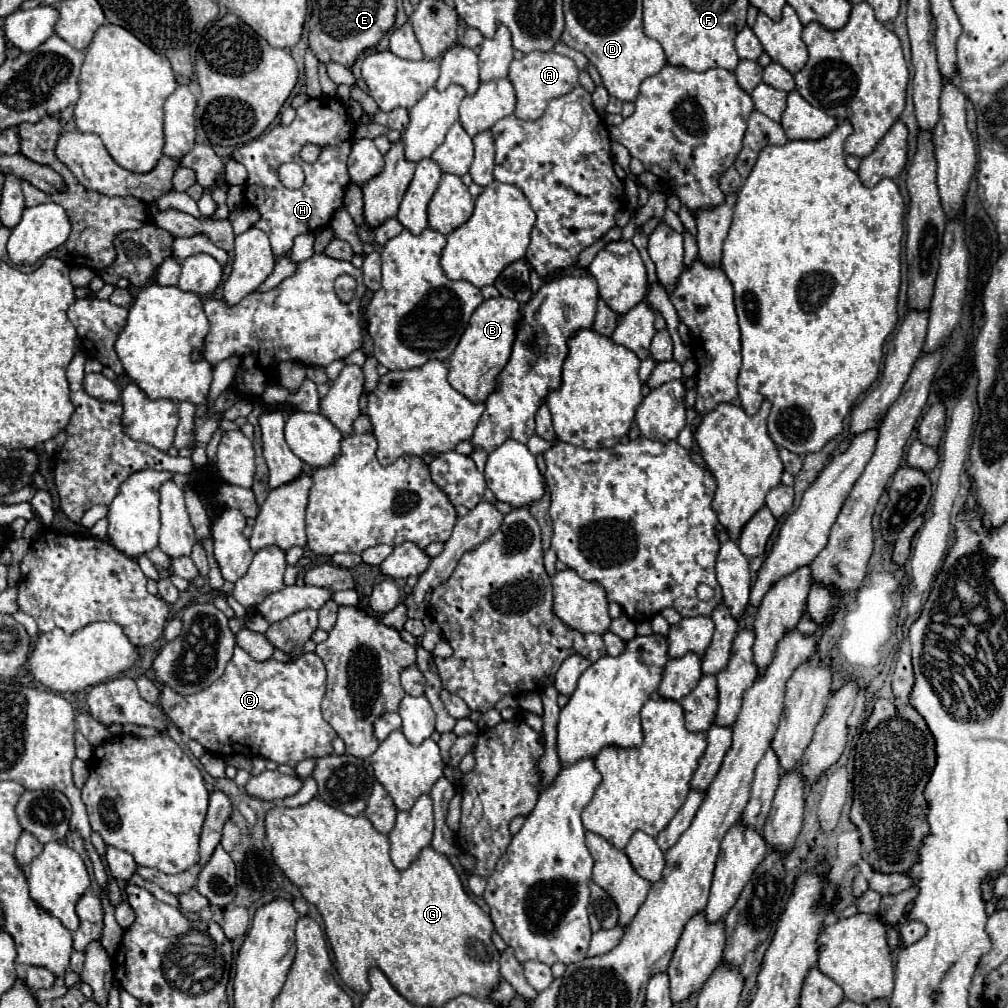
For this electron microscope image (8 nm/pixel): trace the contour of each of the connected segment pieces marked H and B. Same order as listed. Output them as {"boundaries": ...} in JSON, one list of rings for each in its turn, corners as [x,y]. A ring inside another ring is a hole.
{"boundaries":[[[[320,96],[302,104],[296,110],[296,118],[290,126],[278,124],[266,134],[258,136],[256,140],[234,150],[232,158],[238,160],[240,164],[246,164],[246,170],[248,170],[246,200],[262,214],[256,226],[268,234],[272,252],[276,256],[286,256],[292,248],[292,240],[298,234],[316,232],[328,226],[334,212],[342,208],[342,198],[344,198],[346,186],[350,184],[346,160],[352,146],[352,132],[354,132],[354,122],[348,116],[344,104],[338,98]],[[308,142],[328,146],[324,148],[324,152],[314,164],[306,164],[300,158],[300,148]],[[284,162],[296,162],[302,166],[306,174],[306,182],[302,188],[290,190],[282,186],[282,182],[278,180],[278,168]]],[[[504,296],[486,300],[472,314],[470,324],[464,330],[456,350],[446,360],[448,382],[458,392],[462,392],[468,400],[484,402],[488,398],[488,394],[496,388],[498,374],[504,370],[504,366],[512,354],[512,344],[516,338],[516,326],[520,322],[520,318],[522,318],[520,304],[516,300],[504,298]]]]}

